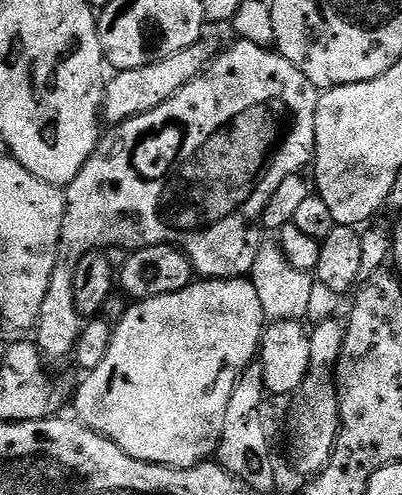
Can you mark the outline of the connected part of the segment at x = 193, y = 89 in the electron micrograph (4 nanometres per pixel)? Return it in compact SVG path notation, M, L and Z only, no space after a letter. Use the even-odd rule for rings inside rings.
M238 39L234 44L227 46L217 57L211 61L210 66L198 75L192 81L188 81L188 85L184 85L176 93L176 97L172 97L168 101L164 101L164 105L156 105L156 109L152 109L148 113L140 113L136 117L132 117L128 121L111 126L109 130L103 134L102 138L98 140L98 148L92 153L92 157L84 165L84 169L80 169L80 173L76 173L76 177L72 182L65 187L66 193L66 208L64 209L64 225L60 229L60 241L58 242L58 256L56 257L56 269L52 269L52 278L48 283L48 294L44 297L42 308L40 308L40 317L38 318L38 325L36 328L36 342L39 351L42 352L43 359L47 364L54 365L54 363L62 363L65 359L69 360L74 354L74 346L76 341L82 335L82 328L84 326L84 317L72 305L68 305L68 296L74 289L74 274L76 273L76 265L80 265L82 258L90 251L97 251L99 249L109 249L111 247L125 247L127 249L137 249L139 247L151 247L152 245L170 244L171 247L179 247L185 255L190 258L190 263L194 266L195 272L202 279L240 279L249 276L250 270L256 265L256 257L260 253L260 249L264 245L264 228L262 224L262 215L265 212L266 206L273 199L273 195L277 193L277 189L288 177L294 174L307 170L311 166L314 157L314 146L316 145L316 105L318 104L318 97L320 94L319 88L312 85L312 81L308 81L308 77L304 77L304 73L300 73L300 69L296 69L296 65L292 65L292 61L288 61L277 49L269 47L261 47L260 45L252 45L252 41L247 39Z

